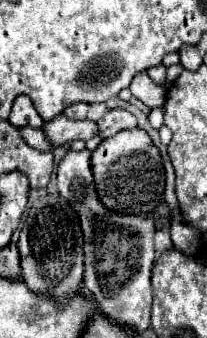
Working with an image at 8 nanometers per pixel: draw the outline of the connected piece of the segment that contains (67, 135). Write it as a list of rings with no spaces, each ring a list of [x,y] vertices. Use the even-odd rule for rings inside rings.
[[[56,115],[56,119],[44,121],[42,131],[46,135],[46,139],[52,143],[52,147],[60,147],[64,143],[72,143],[76,139],[84,139],[88,141],[92,135],[98,133],[96,123],[94,121],[70,121],[64,115]]]

